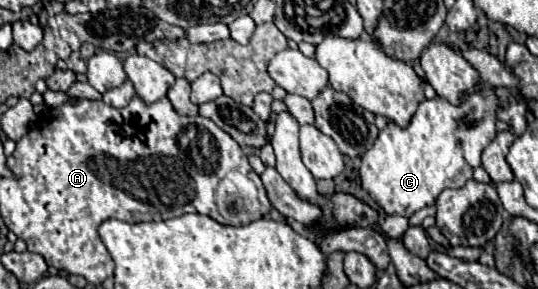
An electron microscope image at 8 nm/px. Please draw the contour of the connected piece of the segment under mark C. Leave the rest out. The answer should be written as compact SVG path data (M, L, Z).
M493 88L465 96L463 104L451 106L441 96L425 100L407 128L391 122L379 132L373 148L361 156L361 188L385 210L385 214L413 216L425 206L433 206L445 188L461 188L477 166L481 166L483 148L495 138L497 96Z

